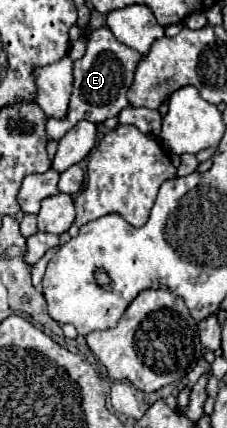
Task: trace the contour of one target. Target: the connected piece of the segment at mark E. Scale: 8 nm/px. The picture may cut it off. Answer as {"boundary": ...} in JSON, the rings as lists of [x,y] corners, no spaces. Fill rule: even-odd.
{"boundary":[[[106,26],[92,30],[86,54],[74,62],[74,84],[72,84],[74,90],[70,96],[68,112],[64,118],[50,118],[48,120],[48,126],[46,126],[48,138],[60,140],[80,120],[88,120],[88,122],[98,124],[98,122],[104,122],[106,118],[118,116],[118,112],[128,106],[126,92],[132,84],[134,66],[140,58],[142,56],[136,50],[118,42]]]}

